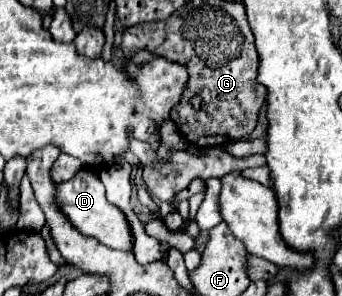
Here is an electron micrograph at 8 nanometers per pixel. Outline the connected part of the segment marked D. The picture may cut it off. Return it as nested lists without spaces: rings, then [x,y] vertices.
[[[81,170],[69,182],[57,184],[57,198],[59,198],[59,204],[63,206],[63,212],[67,214],[71,224],[81,234],[93,236],[99,242],[103,242],[105,246],[115,248],[115,250],[133,250],[135,236],[131,232],[131,224],[129,224],[127,216],[115,204],[111,204],[107,200],[105,186],[103,186],[101,178],[95,172]]]

